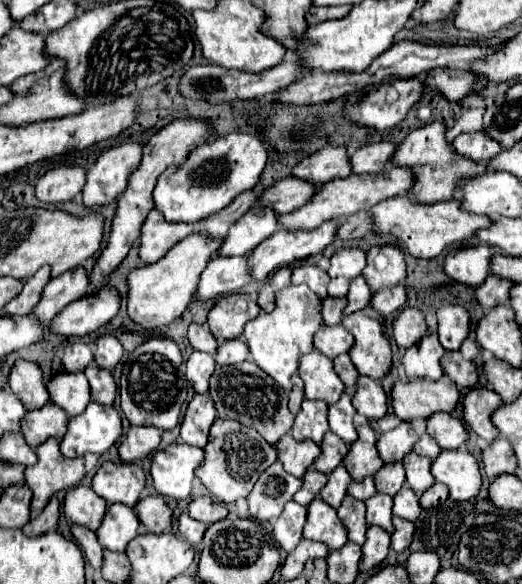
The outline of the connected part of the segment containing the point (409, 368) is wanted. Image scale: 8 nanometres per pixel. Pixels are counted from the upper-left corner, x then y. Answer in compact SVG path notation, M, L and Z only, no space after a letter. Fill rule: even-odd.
M429 326L429 334L417 346L409 348L403 356L403 368L409 380L413 378L427 378L439 380L443 376L443 368L439 364L445 348L437 340L437 328Z

